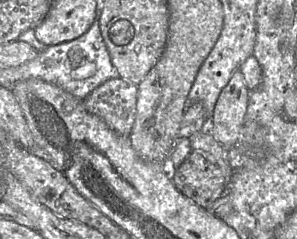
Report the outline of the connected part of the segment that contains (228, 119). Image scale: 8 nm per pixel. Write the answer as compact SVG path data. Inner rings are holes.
M238 68L220 92L211 117L210 130L206 129L228 150L241 140L248 100L249 89Z

